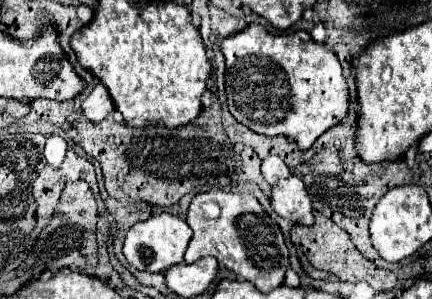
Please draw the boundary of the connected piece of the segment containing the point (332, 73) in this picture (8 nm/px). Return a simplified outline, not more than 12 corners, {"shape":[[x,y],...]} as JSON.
{"shape":[[248,24],[222,40],[230,114],[308,150],[348,112],[332,50]]}

